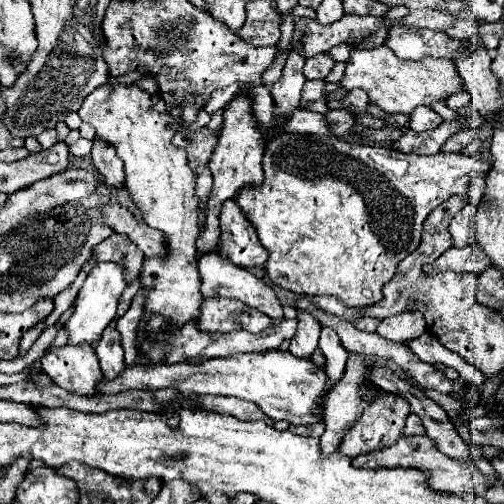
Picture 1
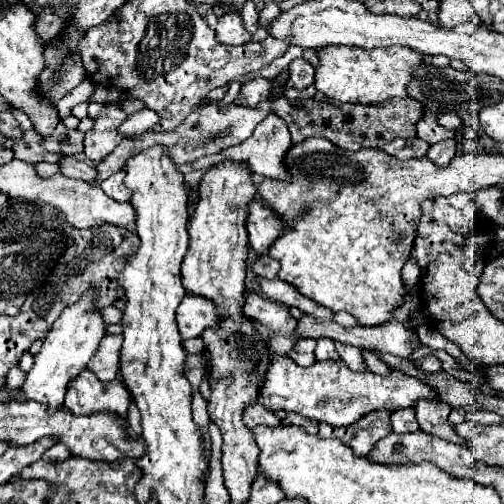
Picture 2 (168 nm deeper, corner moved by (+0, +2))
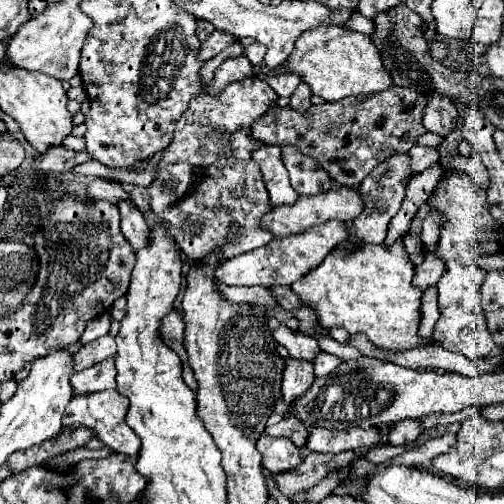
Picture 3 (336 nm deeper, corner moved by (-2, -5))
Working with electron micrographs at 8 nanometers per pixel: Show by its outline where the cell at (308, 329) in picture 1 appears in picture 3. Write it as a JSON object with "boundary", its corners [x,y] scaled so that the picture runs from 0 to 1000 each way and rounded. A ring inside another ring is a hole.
{"boundary":[[[569,714],[562,742],[562,798],[565,806],[581,802],[593,786],[601,786],[621,762],[621,722],[605,714]]]}

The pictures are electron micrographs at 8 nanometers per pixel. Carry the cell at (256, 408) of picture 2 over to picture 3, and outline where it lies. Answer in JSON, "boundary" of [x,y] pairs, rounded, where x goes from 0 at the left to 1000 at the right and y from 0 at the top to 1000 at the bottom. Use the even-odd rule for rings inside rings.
{"boundary":[[[522,861],[510,877],[510,893],[522,905],[522,925],[542,940],[573,937],[573,929],[585,929],[601,913],[597,893],[569,869],[538,869]]]}

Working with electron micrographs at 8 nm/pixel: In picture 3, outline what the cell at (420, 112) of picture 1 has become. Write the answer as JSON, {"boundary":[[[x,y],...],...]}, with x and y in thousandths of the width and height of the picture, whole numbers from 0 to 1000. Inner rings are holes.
{"boundary":[[[823,290],[808,306],[815,313],[815,341],[819,341],[819,349],[827,341],[839,341],[843,333],[851,333],[851,325],[867,325],[871,321],[871,302],[863,294]]]}

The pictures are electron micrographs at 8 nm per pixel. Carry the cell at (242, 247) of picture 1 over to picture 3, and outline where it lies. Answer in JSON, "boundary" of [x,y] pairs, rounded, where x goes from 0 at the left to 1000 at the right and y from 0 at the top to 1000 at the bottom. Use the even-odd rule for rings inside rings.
{"boundary":[[[669,369],[669,373],[657,373],[657,377],[625,385],[625,389],[593,389],[581,409],[542,413],[534,425],[522,429],[518,444],[522,444],[522,452],[538,456],[542,468],[562,472],[562,468],[601,460],[625,444],[641,444],[641,440],[661,437],[661,433],[681,437],[681,440],[700,440],[720,421],[720,413],[724,413],[724,405],[720,405],[720,389],[712,381],[712,369],[700,369],[700,373]]]}

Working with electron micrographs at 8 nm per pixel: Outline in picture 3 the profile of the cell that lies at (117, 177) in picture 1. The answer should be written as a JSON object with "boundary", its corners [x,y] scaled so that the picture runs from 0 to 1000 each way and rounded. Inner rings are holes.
{"boundary":[[[236,401],[236,421],[240,421],[240,460],[272,500],[288,476],[296,476],[296,448],[284,433],[284,425],[256,401]]]}

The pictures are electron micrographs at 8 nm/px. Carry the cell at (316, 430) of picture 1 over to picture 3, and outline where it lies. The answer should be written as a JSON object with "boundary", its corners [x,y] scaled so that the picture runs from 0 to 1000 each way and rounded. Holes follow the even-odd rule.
{"boundary":[[[581,821],[565,825],[546,845],[530,845],[526,849],[526,861],[530,865],[565,865],[565,869],[581,873],[581,881],[589,889],[601,889],[605,877],[609,877],[609,849],[605,849],[605,841],[589,825],[581,825]]]}

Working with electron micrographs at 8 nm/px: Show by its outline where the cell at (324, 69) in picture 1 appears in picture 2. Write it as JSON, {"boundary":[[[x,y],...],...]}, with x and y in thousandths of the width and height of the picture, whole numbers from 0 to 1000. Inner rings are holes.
{"boundary":[[[585,117],[577,129],[573,129],[573,157],[577,157],[577,169],[585,177],[605,177],[621,165],[621,153],[625,153],[625,133],[605,121],[605,117]]]}

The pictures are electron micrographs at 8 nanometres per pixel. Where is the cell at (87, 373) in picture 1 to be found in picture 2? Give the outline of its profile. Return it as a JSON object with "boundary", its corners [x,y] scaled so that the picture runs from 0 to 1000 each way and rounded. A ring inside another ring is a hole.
{"boundary":[[[169,732],[157,748],[149,748],[149,756],[141,756],[129,804],[149,823],[232,819],[252,827],[256,784],[240,756],[196,756],[177,732]]]}

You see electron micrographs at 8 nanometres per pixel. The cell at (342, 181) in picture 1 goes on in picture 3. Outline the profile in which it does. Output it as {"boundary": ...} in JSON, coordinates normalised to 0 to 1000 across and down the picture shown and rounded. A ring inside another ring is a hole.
{"boundary":[[[788,476],[776,492],[732,484],[720,496],[692,504],[677,504],[677,492],[665,492],[637,528],[581,560],[577,575],[629,619],[633,643],[649,655],[677,647],[696,667],[716,659],[740,683],[796,698],[855,683],[855,675],[831,667],[839,575],[815,563],[819,544],[823,532],[796,476]]]}

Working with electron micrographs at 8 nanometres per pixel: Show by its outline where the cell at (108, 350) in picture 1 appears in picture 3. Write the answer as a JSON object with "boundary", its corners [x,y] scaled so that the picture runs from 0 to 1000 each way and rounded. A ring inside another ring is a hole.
{"boundary":[[[212,710],[173,734],[145,742],[145,782],[169,786],[181,778],[200,778],[228,770],[228,710]]]}

